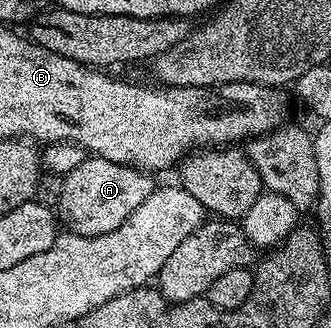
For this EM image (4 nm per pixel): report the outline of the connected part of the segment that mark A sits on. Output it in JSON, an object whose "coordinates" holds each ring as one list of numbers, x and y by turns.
{"coordinates":[[89,157,73,173,63,176,63,188,57,206,58,214,67,222,66,230,72,235,100,235,109,233,145,201,155,190,157,183,145,171,129,167,126,163,114,163,108,159]]}

